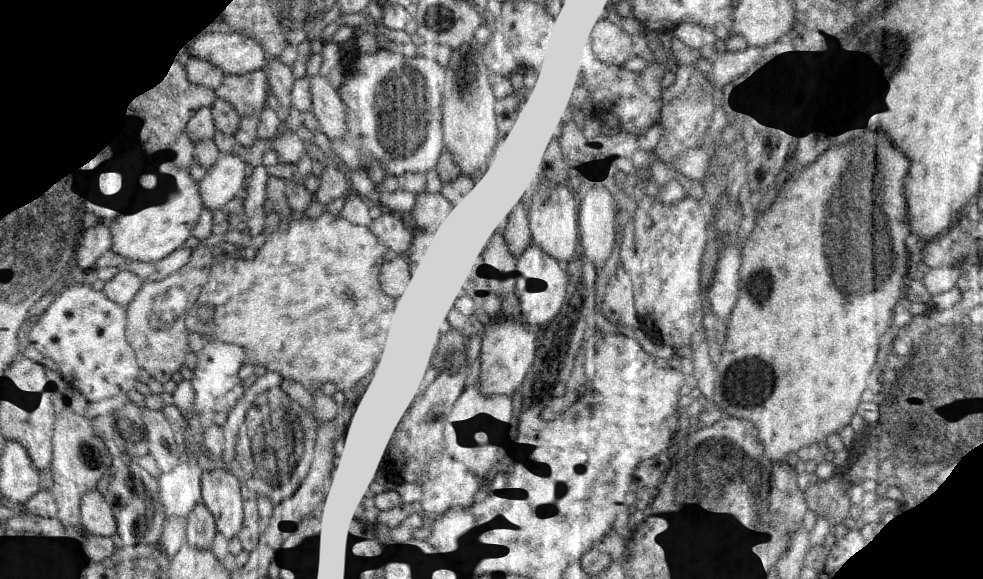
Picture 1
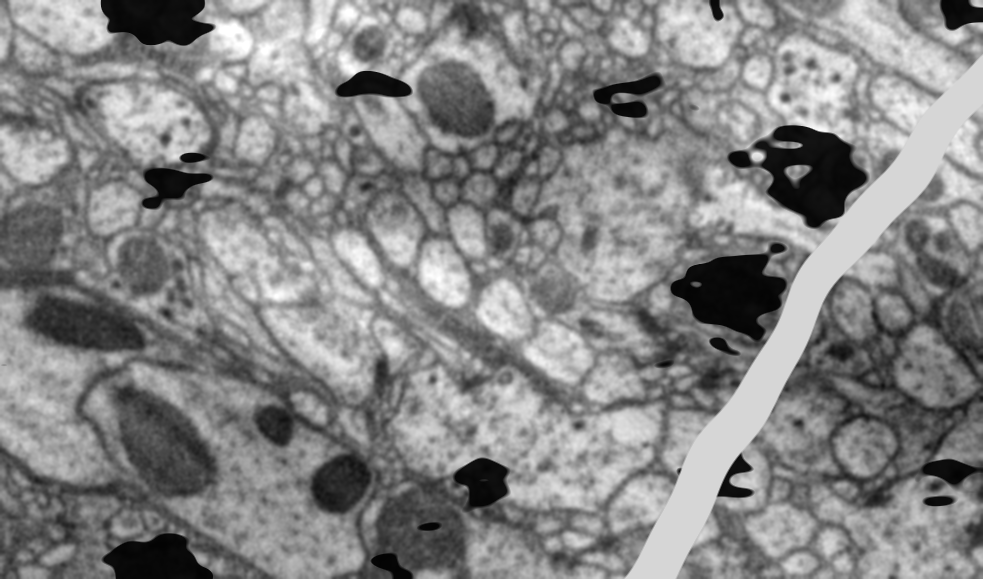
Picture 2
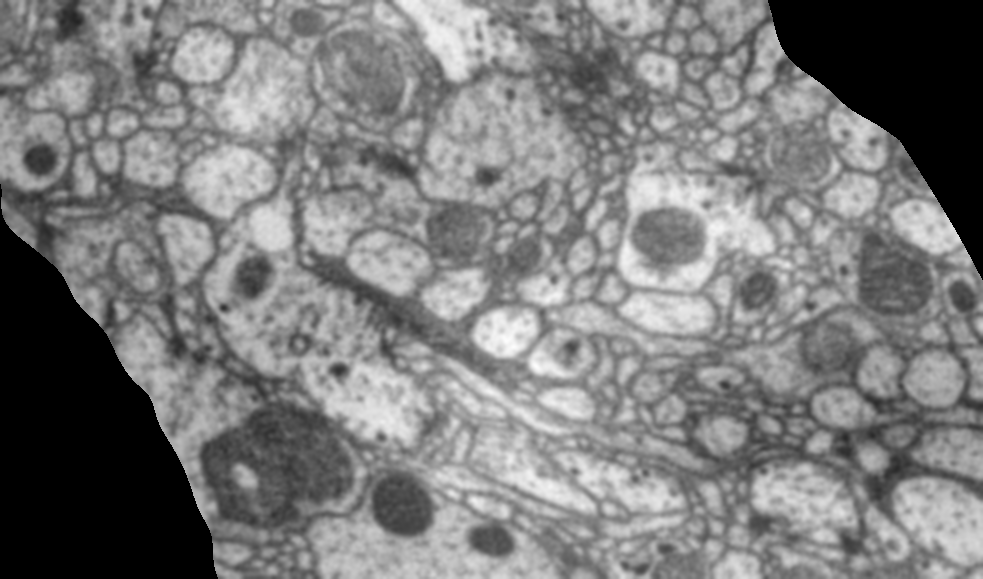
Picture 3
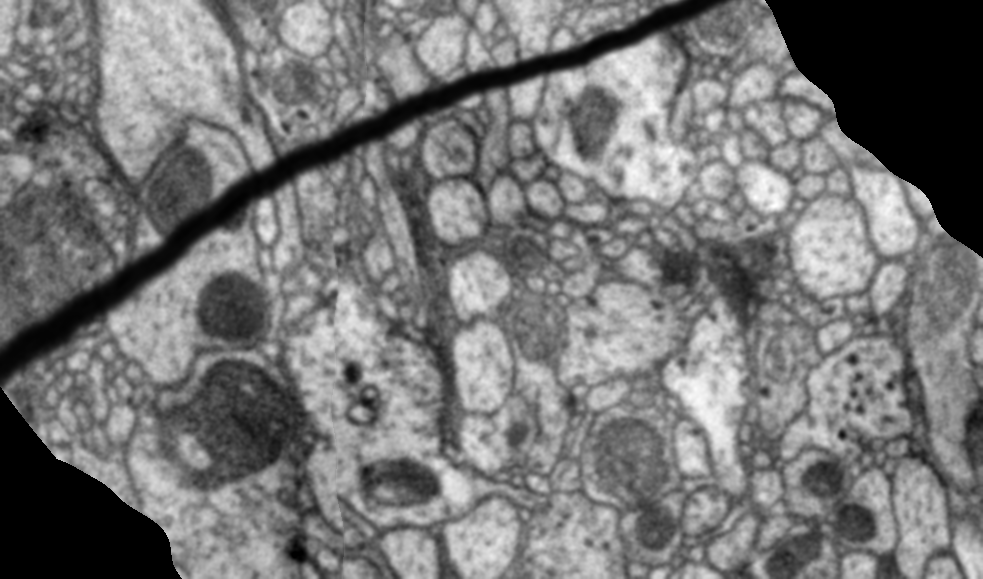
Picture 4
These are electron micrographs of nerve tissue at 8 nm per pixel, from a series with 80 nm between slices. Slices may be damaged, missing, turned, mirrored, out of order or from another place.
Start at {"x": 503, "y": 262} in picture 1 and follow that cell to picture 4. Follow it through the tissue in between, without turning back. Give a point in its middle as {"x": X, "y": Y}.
{"x": 505, "y": 203}

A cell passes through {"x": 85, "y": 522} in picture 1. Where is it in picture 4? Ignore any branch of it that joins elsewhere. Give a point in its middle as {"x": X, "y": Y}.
{"x": 856, "y": 573}

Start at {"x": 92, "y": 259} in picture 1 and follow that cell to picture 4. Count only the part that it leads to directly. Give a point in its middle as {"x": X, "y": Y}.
{"x": 886, "y": 290}

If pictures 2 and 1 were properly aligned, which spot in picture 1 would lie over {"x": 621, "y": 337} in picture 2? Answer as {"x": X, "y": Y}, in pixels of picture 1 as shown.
{"x": 414, "y": 437}

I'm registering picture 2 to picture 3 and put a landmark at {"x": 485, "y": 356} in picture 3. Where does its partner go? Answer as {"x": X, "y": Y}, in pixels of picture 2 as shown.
{"x": 428, "y": 298}

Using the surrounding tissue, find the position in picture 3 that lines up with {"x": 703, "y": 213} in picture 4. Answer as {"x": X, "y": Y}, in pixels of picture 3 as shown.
{"x": 633, "y": 119}

